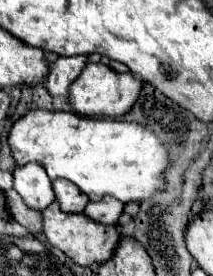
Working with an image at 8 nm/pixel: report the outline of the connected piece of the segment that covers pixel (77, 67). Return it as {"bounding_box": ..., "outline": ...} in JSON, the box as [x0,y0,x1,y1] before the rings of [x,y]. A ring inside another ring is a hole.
{"bounding_box":[47,54,87,96],"outline":[[[79,54],[79,56],[71,56],[71,58],[57,58],[51,68],[49,68],[49,76],[47,76],[47,90],[51,96],[57,96],[57,94],[63,94],[67,96],[67,90],[69,90],[69,84],[81,74],[81,70],[85,68],[87,64],[87,56],[85,54]]]}

